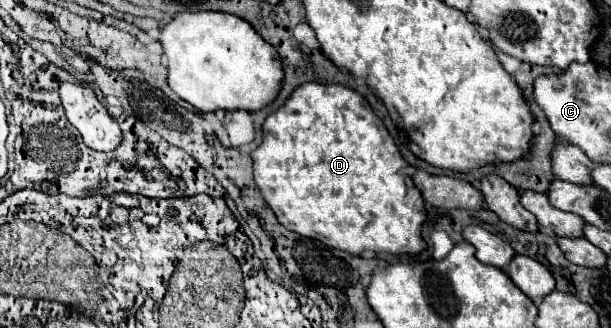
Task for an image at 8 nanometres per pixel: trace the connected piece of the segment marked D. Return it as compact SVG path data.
M305 82L295 88L287 102L263 122L263 142L251 152L251 158L263 200L287 230L349 254L361 254L363 250L419 254L425 248L421 238L421 224L425 220L423 198L405 174L407 162L381 118L353 88L319 82Z

